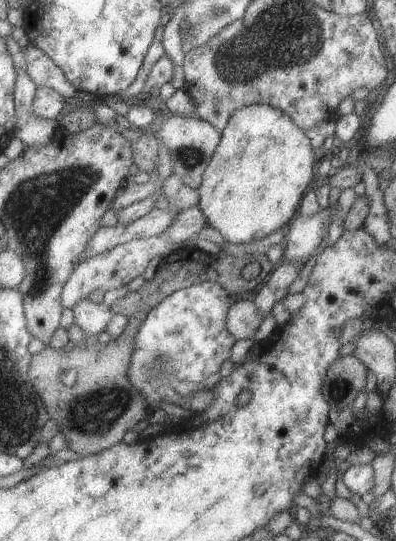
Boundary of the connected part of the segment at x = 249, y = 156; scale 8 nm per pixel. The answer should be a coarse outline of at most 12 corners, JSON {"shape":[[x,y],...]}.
{"shape":[[281,108],[236,110],[198,189],[252,243],[298,215],[320,153]]}

